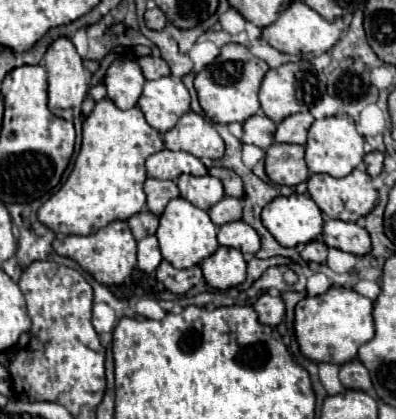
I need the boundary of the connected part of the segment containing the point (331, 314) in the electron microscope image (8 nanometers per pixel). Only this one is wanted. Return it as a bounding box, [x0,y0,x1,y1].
[295,287,375,365]

